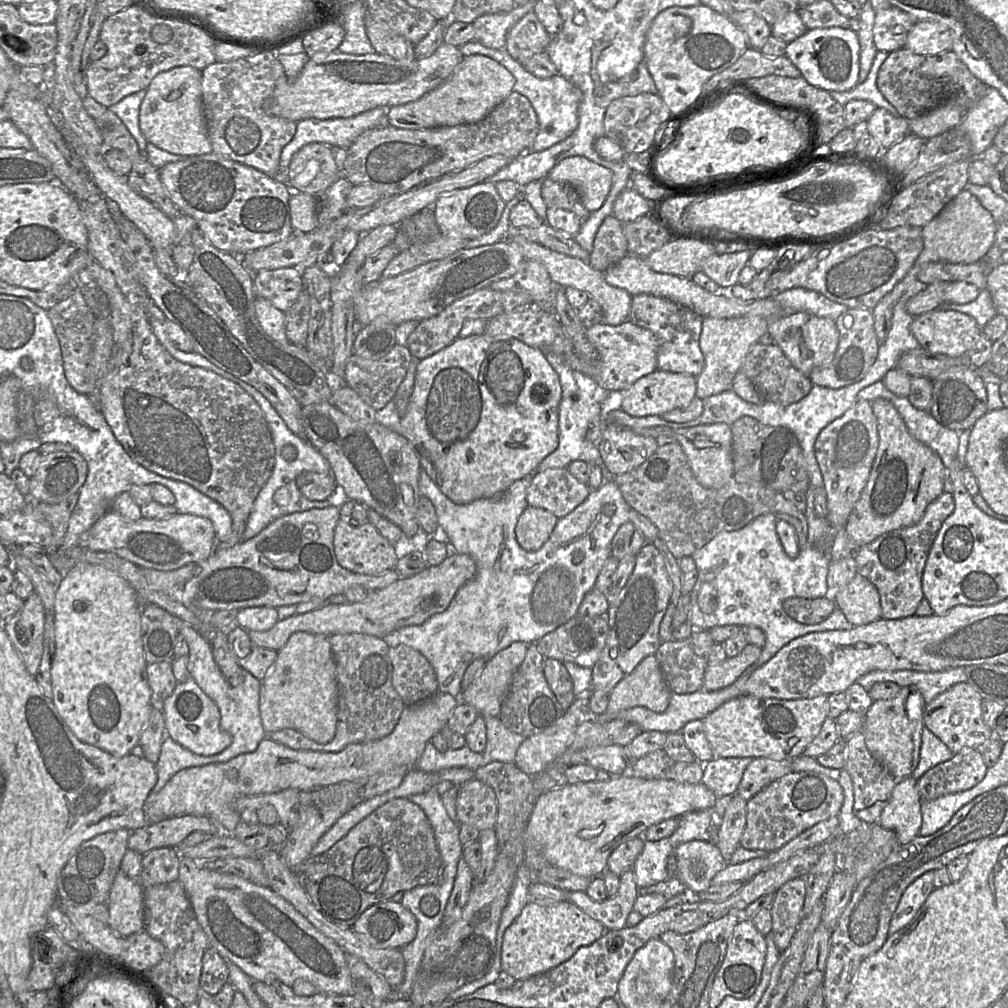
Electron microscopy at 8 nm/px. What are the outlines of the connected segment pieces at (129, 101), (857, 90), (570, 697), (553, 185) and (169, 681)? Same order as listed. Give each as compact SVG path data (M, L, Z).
M147 88L124 97L118 103L108 107L124 123L141 152L145 153L148 141L145 139L139 127L140 105L146 96Z
M877 51L867 78L849 91L830 92L832 97L842 105L846 105L852 100L866 100L877 108L896 115L896 109L884 98L877 87L878 71L888 54L885 51Z
M553 658L545 659L544 675L562 709L567 711L576 697L571 676L565 665Z
M544 178L541 195L547 208L559 208L573 212L583 221L590 216L584 207L578 190L568 183L554 182Z
M163 661L148 664L146 671L151 689L151 705L153 708L163 711L164 701L173 693L177 685L172 662Z

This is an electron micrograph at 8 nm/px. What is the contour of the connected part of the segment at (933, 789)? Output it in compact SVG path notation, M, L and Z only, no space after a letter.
M964 748L917 780L921 801L968 790L984 779L987 769L980 748Z

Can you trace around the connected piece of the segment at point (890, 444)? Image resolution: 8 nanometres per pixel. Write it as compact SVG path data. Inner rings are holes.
M877 398L871 401L871 406L877 420L878 449L867 484L845 526L849 538L858 547L884 533L919 522L927 506L943 493L948 475L937 453L910 434L891 402Z

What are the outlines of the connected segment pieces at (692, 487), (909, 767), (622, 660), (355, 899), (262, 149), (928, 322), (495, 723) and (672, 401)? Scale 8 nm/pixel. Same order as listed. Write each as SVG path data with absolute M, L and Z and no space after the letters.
M672 443L672 444L666 444L659 446L657 450L648 457L639 467L626 472L621 475L616 475L614 477L614 482L619 487L623 498L627 502L627 504L634 510L638 511L640 514L643 514L645 517L647 517L658 529L659 532L659 538L666 544L670 552L673 554L673 556L676 559L681 559L683 557L690 557L695 551L701 549L704 547L707 543L709 543L715 536L717 536L721 532L727 532L727 531L735 531L739 530L746 525L748 525L750 522L752 522L757 517L763 515L763 514L772 514L776 517L777 520L784 520L788 522L795 530L796 537L797 537L797 543L799 546L800 551L803 550L808 544L813 545L812 543L809 543L808 541L808 523L806 515L802 512L800 512L796 506L788 501L784 494L763 486L760 486L758 484L746 484L746 483L739 483L737 482L733 477L729 480L727 484L725 484L720 489L707 489L703 487L694 476L688 458L685 455L682 447L679 443Z
M902 686L894 698L874 701L864 716L866 746L872 755L888 769L897 782L912 775L913 770L918 765L922 730L924 728L925 705L922 694L915 686Z
M645 543L636 555L636 565L626 585L608 594L609 633L600 658L591 668L592 692L609 695L644 658L656 654L660 646L660 624L671 601L670 591L663 556L652 543Z
M408 798L379 806L321 855L310 856L298 876L316 908L331 922L352 928L370 906L399 892L442 881L443 862L424 811Z
M266 51L233 61L216 62L204 68L201 75L202 105L213 152L252 167L267 176L283 180L284 178L278 175L280 155L283 147L294 137L297 123L271 116L264 110L265 103L274 94L277 86L287 80L277 57Z
M938 308L915 316L910 331L925 350L950 357L965 357L982 335L973 317Z
M483 716L487 742L483 751L483 766L494 761L513 763L517 750L526 737L509 730L499 717Z
M657 369L622 390L619 394L619 406L624 412L635 417L661 416L689 405L696 398L696 389L696 377Z

